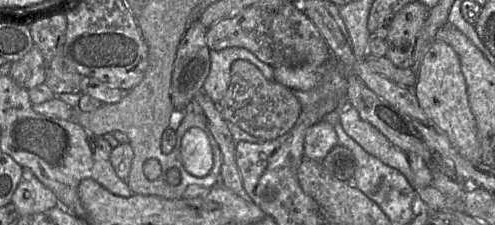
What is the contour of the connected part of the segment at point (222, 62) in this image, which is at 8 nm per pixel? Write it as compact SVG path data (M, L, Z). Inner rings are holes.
M242 47L225 48L210 53L210 72L202 90L210 99L219 104L226 94L231 81L231 68L235 61L246 60L257 66L266 78L273 78L273 68L282 65L269 65L260 61L251 51Z

